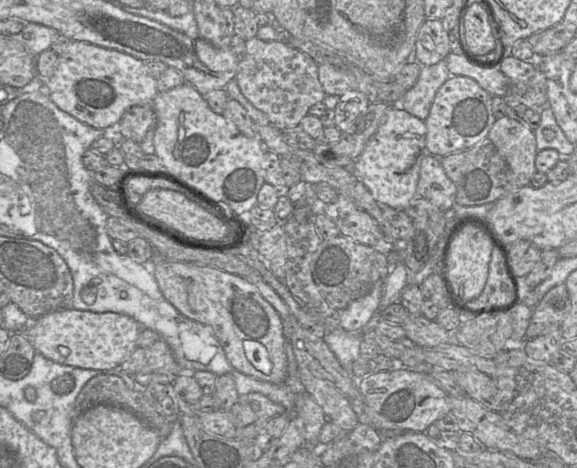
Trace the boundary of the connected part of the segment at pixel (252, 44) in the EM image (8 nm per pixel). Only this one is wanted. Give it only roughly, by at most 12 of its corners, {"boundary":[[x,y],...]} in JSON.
{"boundary":[[287,42],[245,43],[236,80],[277,129],[326,93]]}

